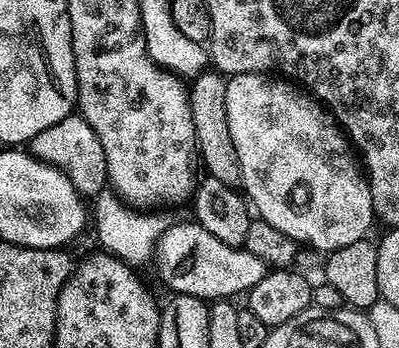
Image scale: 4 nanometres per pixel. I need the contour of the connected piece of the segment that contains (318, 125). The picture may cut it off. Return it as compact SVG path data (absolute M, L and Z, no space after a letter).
M235 74L226 81L227 96L227 128L231 128L231 140L235 140L235 152L239 152L239 168L241 169L241 186L243 194L251 203L256 217L261 218L267 224L279 228L279 232L287 232L291 240L295 240L302 247L314 246L320 252L328 252L344 248L347 244L355 244L355 240L366 237L369 229L375 226L373 217L373 205L371 204L371 188L369 179L347 137L340 125L331 117L328 109L316 98L310 96L304 89L298 88L292 81L281 76L264 74Z

